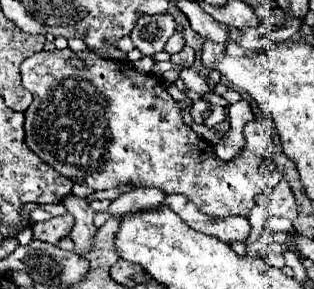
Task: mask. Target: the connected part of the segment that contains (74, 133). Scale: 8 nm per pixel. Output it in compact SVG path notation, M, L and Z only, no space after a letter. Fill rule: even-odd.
M70 48L54 50L54 52L44 52L44 50L42 50L42 52L38 52L38 54L28 56L28 58L22 62L22 66L20 66L20 74L22 74L22 84L24 84L24 86L32 92L32 96L34 96L34 102L32 102L32 104L28 106L28 110L24 112L24 116L26 116L26 122L24 122L24 130L26 130L26 146L28 146L28 148L30 148L30 150L32 150L32 152L42 160L42 162L50 164L50 166L52 166L60 176L70 178L74 184L86 184L88 188L92 188L92 190L96 190L96 192L98 192L98 190L108 190L108 188L126 186L126 184L130 184L132 188L144 188L144 186L148 186L148 188L158 188L158 190L162 190L164 194L182 194L182 196L186 196L188 200L192 200L192 202L196 204L196 208L198 208L200 212L204 212L204 214L208 214L208 216L212 216L212 218L248 216L248 212L250 212L250 210L254 208L254 204L256 204L256 202L254 202L254 196L260 194L260 192L266 188L266 180L264 180L264 176L262 176L262 172L260 172L260 166L265 166L269 169L273 141L264 131L264 126L262 126L260 120L252 120L252 122L248 122L248 124L244 126L246 146L244 146L244 150L240 152L240 156L236 156L234 160L224 162L224 160L220 160L220 158L214 154L214 146L212 146L212 144L206 142L204 138L200 138L198 134L194 134L192 128L186 126L186 124L182 122L182 116L180 116L180 110L178 110L176 102L166 94L166 90L164 90L164 86L162 86L162 80L156 78L156 76L150 76L150 74L138 74L138 72L134 72L132 66L122 64L122 62L100 60L100 58L92 56L90 50L84 50L84 52L74 54ZM72 56L82 58L82 60L86 62L86 68L84 68L84 70L70 68L70 66L66 64L66 60L72 58Z

